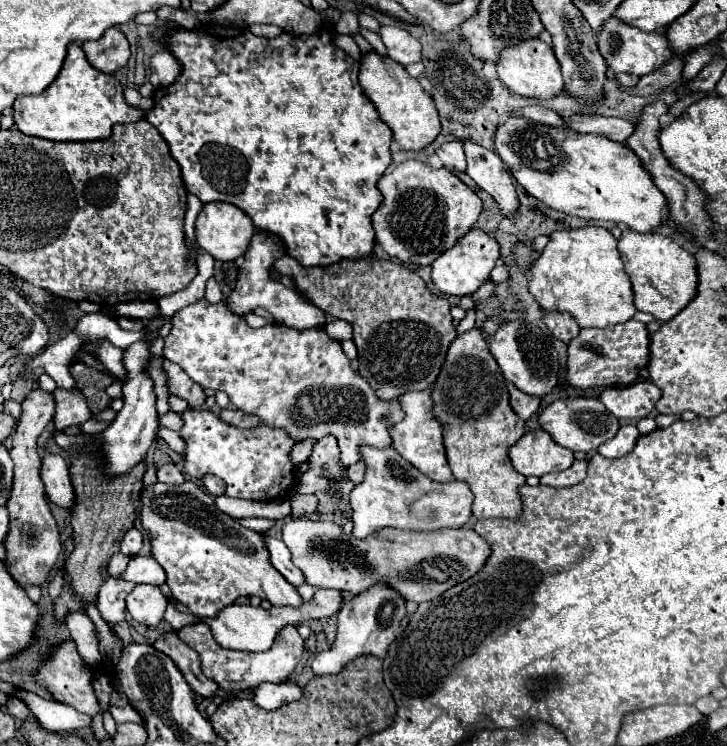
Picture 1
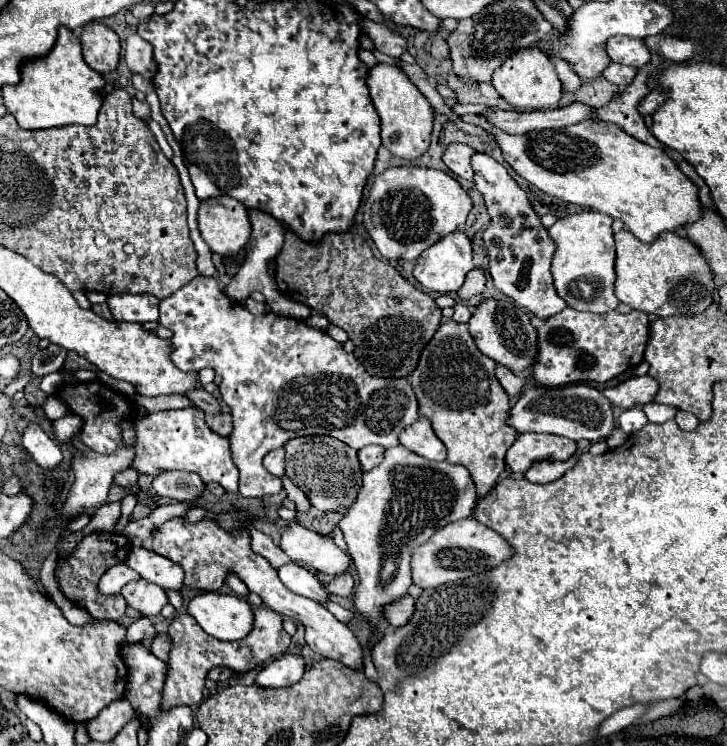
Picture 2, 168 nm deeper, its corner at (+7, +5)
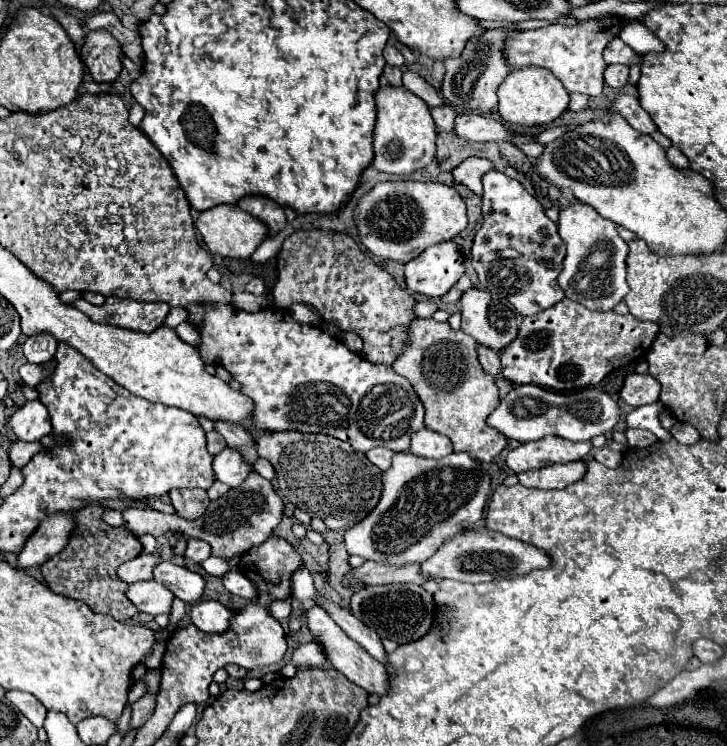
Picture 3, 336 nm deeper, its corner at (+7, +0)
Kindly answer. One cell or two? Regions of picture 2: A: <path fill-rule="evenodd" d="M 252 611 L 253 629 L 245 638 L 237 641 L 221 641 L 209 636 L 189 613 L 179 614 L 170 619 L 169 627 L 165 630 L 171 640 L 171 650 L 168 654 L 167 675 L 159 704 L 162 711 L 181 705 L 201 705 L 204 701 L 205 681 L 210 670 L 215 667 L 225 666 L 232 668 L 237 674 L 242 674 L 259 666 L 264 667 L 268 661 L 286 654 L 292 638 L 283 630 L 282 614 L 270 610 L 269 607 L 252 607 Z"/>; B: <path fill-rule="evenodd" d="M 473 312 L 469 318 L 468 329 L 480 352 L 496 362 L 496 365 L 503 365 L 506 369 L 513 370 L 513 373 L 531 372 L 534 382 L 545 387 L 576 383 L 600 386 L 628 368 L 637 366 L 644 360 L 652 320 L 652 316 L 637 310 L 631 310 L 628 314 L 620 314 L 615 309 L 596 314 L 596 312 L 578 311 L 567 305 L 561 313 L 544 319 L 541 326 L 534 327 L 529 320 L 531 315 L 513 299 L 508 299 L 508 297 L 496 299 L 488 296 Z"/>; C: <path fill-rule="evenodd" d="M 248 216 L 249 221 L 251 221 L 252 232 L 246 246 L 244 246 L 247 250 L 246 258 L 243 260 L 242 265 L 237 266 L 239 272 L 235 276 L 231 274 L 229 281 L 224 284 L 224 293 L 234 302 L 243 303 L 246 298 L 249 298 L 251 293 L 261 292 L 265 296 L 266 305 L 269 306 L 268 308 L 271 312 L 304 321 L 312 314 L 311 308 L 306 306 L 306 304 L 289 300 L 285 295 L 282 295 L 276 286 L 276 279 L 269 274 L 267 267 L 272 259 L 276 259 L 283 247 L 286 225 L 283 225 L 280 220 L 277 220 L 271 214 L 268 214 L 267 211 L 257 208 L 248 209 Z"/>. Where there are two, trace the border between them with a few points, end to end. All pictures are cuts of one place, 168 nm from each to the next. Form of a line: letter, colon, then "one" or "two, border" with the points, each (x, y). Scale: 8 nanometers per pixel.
A: one
B: two, border (536, 327), (536, 358), (531, 365), (531, 371)
C: one

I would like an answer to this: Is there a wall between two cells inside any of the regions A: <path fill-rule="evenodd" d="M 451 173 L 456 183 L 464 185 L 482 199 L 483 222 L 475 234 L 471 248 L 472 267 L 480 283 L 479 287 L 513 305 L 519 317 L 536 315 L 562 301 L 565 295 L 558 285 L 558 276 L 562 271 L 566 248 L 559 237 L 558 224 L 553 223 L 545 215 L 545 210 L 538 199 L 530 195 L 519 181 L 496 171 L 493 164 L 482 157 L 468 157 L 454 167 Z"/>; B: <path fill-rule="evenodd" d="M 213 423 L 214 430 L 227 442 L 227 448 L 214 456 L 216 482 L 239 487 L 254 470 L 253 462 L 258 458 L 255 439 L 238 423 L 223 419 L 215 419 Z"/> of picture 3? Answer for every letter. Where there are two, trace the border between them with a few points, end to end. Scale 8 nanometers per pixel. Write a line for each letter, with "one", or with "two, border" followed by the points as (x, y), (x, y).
A: two, border (493, 168), (481, 177), (481, 195)
B: two, border (227, 446), (238, 448), (252, 462)

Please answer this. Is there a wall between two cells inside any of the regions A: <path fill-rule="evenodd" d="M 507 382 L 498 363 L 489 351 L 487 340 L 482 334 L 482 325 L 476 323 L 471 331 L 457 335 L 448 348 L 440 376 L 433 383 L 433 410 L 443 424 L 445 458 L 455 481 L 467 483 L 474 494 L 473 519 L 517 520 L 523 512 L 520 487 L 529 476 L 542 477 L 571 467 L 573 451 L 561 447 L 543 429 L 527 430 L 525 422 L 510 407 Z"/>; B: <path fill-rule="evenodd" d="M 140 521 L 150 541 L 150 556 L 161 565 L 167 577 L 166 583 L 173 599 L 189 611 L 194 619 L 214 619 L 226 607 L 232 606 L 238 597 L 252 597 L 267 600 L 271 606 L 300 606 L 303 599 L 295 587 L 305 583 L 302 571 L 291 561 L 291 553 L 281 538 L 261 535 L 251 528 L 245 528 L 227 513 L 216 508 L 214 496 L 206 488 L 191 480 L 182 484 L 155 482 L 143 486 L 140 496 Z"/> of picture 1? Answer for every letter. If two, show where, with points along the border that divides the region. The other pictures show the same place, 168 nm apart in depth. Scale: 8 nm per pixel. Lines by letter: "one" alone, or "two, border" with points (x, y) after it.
A: two, border (527, 431), (508, 449), (508, 457), (511, 464), (526, 478)
B: two, border (262, 535), (269, 562), (294, 587)

